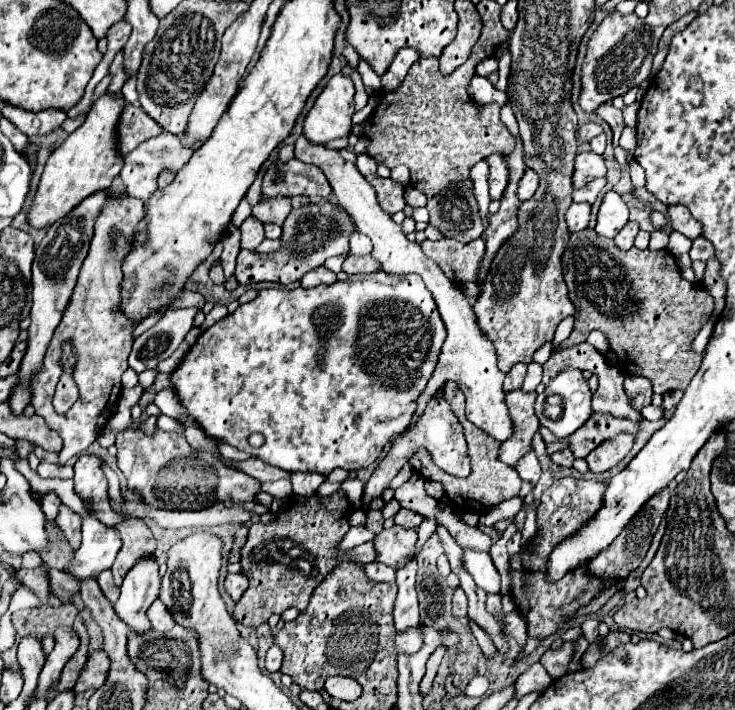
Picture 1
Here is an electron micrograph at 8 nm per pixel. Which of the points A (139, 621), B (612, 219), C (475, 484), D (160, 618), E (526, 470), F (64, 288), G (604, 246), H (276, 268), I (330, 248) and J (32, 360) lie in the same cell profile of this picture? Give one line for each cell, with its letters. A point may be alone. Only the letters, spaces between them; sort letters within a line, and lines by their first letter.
A
B
C
D
E
F J
G
H I

